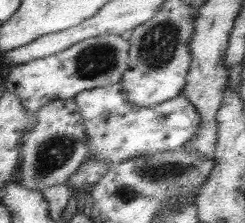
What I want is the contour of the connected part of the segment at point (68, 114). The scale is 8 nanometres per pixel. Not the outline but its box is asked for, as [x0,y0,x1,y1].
[16,99,90,192]

